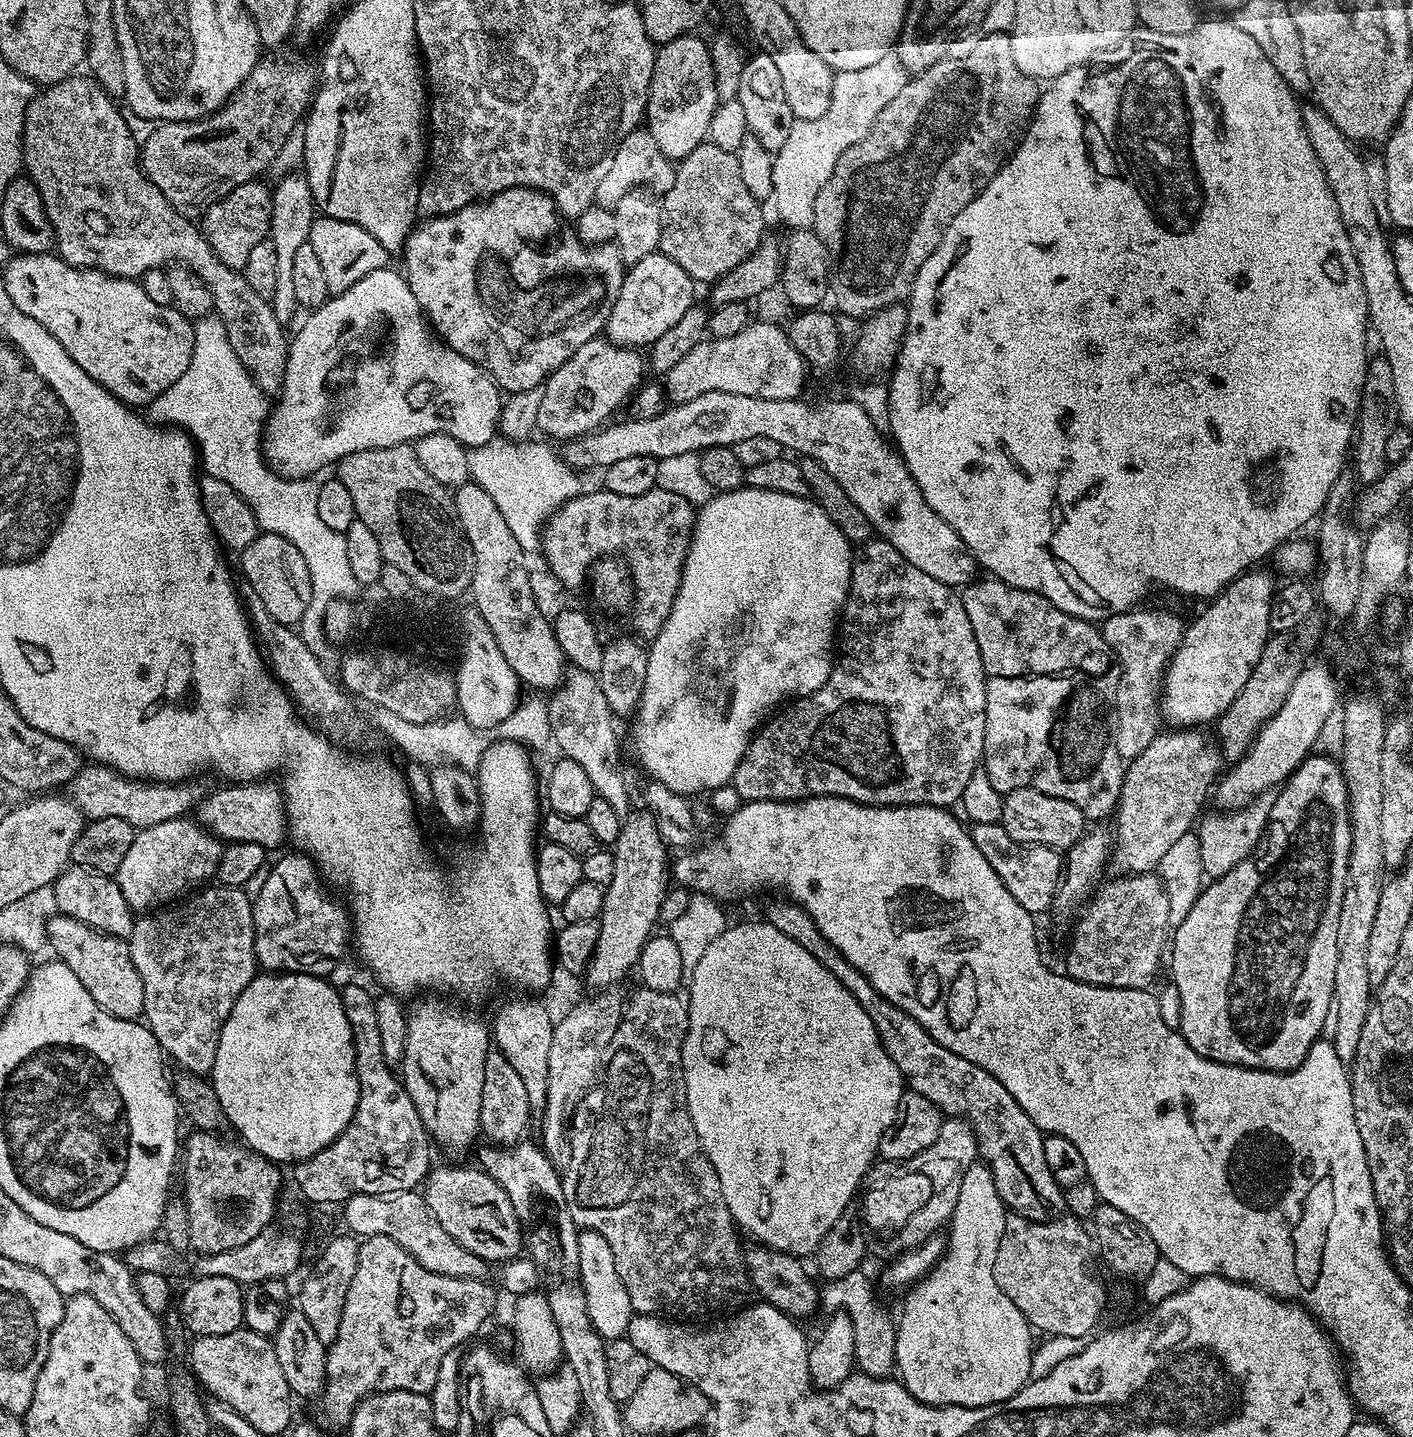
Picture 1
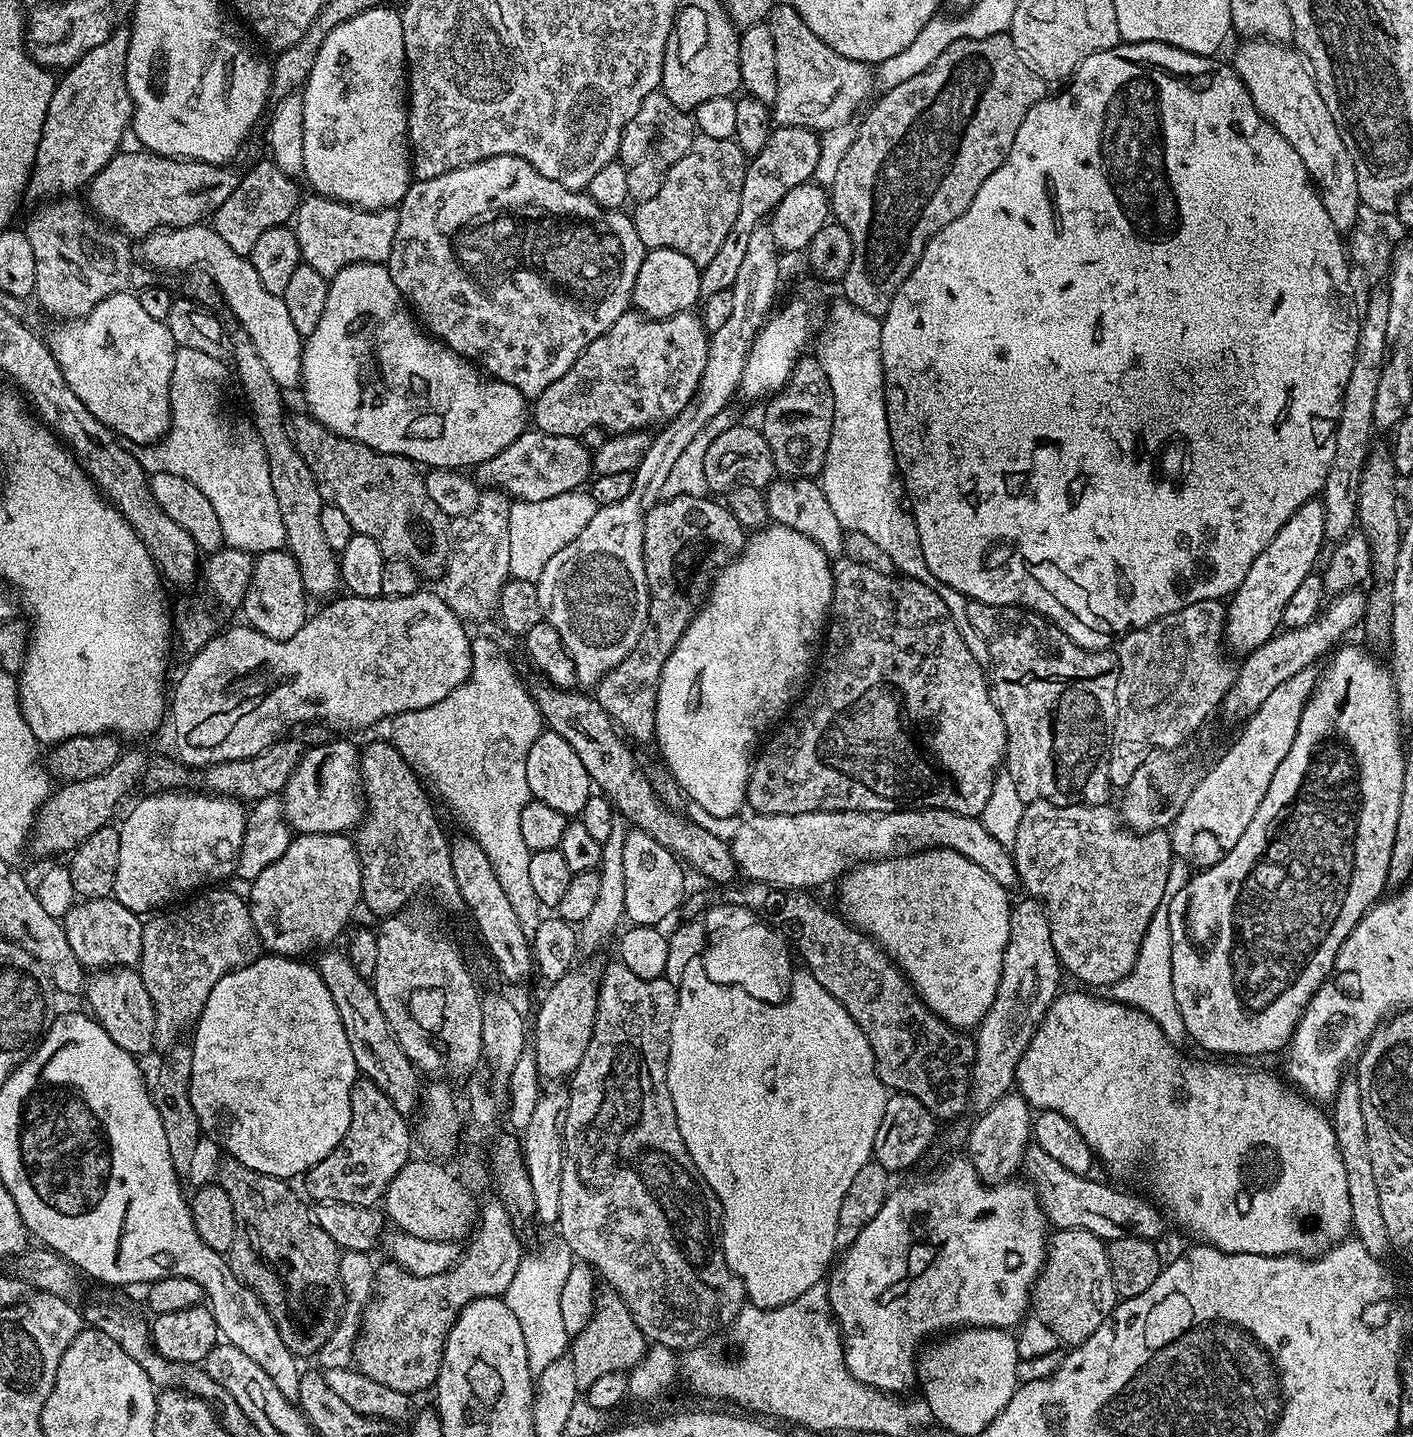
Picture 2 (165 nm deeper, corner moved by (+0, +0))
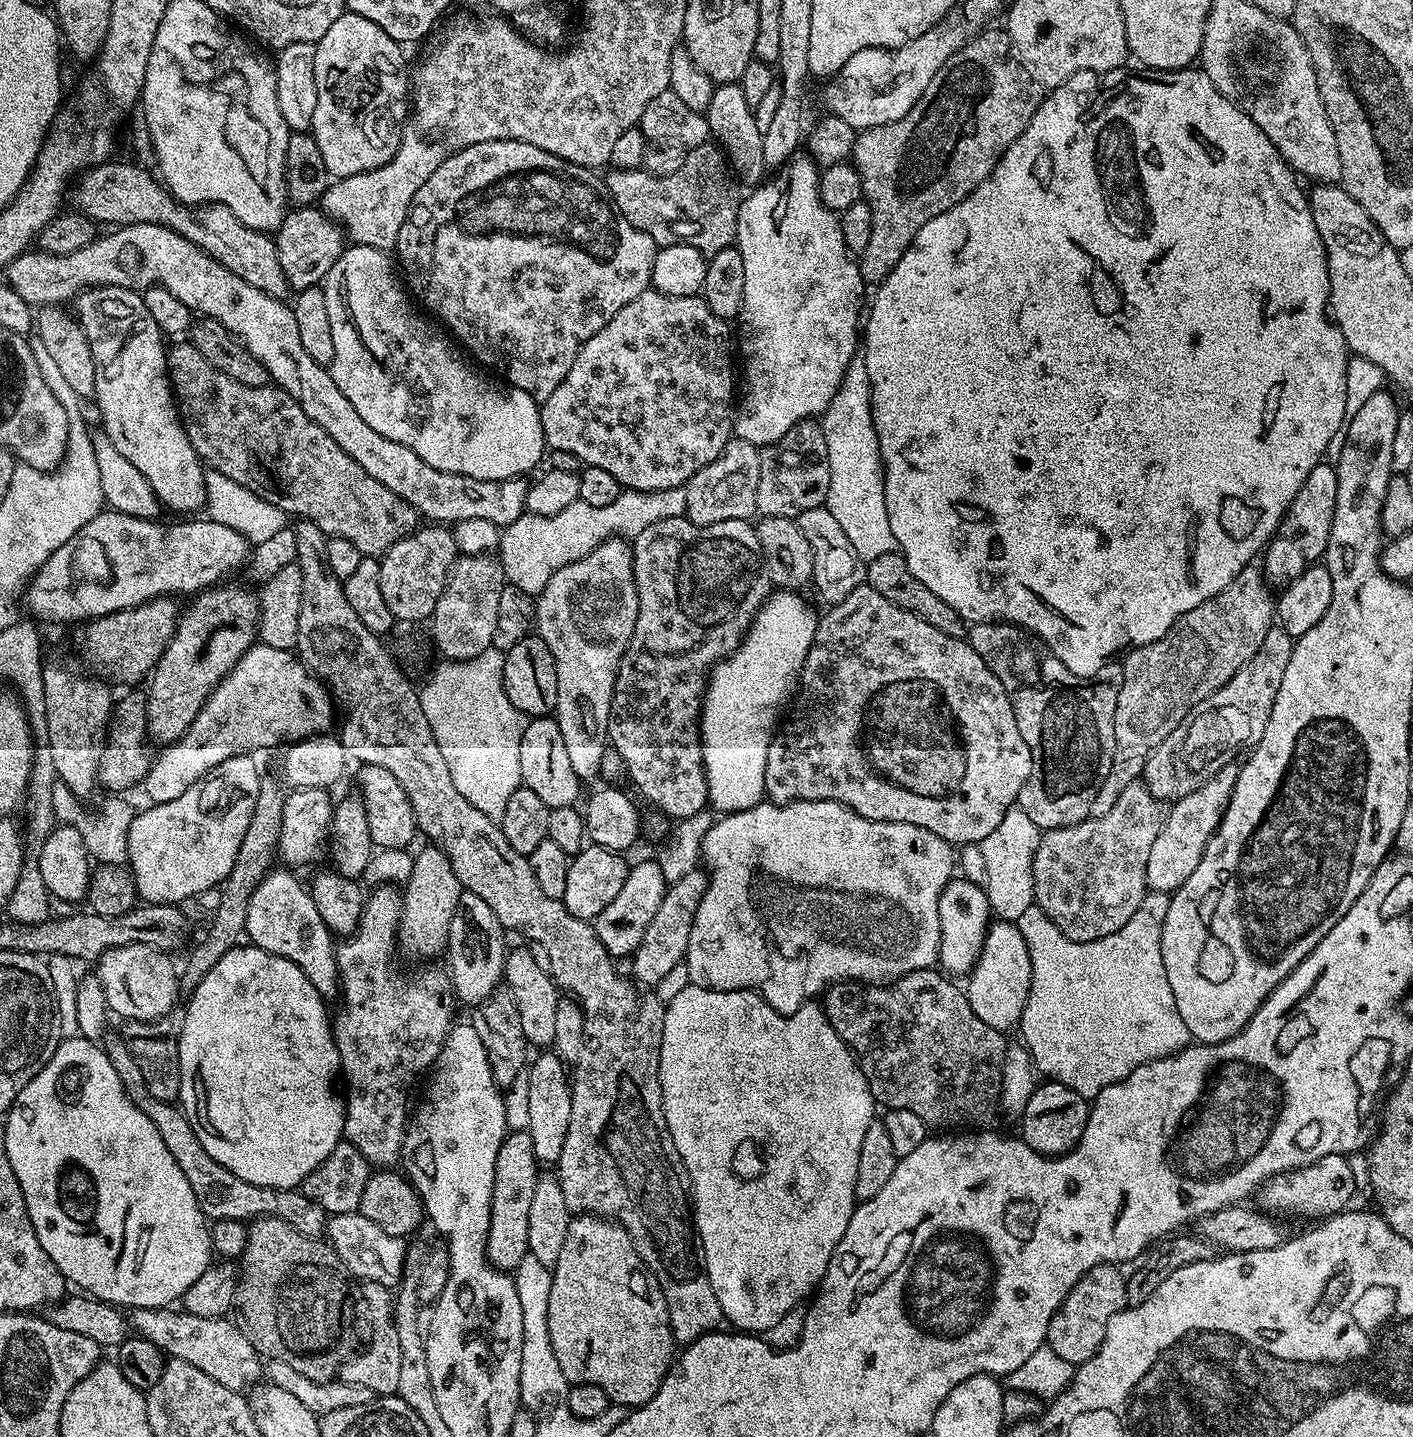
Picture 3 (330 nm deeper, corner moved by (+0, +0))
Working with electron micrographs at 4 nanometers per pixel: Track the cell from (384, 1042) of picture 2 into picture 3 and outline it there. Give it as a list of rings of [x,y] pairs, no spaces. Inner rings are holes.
[[[272,870],[268,872],[261,885],[254,890],[250,906],[246,913],[245,933],[255,947],[266,950],[278,958],[286,958],[314,982],[314,990],[332,1002],[340,994],[340,971],[336,961],[334,933],[322,922],[318,906],[314,906],[311,891],[300,885],[295,871]]]

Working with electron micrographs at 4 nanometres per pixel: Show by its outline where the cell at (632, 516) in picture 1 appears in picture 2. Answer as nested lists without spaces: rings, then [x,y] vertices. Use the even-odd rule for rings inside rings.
[[[679,496],[664,498],[644,519],[644,565],[650,593],[650,623],[634,649],[594,686],[594,698],[616,728],[629,741],[649,740],[656,735],[657,687],[662,666],[678,638],[696,617],[719,569],[732,563],[744,550],[746,529],[716,498]]]

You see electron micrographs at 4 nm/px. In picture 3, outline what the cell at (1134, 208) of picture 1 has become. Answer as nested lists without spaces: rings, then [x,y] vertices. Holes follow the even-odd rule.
[[[1199,67],[1179,68],[1173,72],[1149,71],[1144,74],[1148,76],[1135,76],[1128,71],[1079,72],[1051,89],[1041,99],[1038,110],[1034,110],[1030,126],[1018,134],[991,174],[967,198],[958,202],[958,206],[930,218],[930,222],[918,230],[906,254],[898,258],[898,266],[894,266],[894,270],[890,270],[888,277],[880,281],[875,289],[877,292],[872,300],[872,309],[869,312],[867,309],[862,324],[862,355],[872,387],[874,430],[878,434],[880,457],[884,463],[886,514],[890,518],[890,528],[894,530],[897,549],[904,557],[906,566],[910,566],[910,574],[938,594],[946,606],[954,606],[965,622],[981,624],[999,620],[1020,625],[1039,638],[1058,657],[1062,666],[1070,670],[1070,674],[1079,676],[1098,674],[1098,670],[1105,668],[1113,658],[1150,642],[1158,642],[1158,638],[1174,626],[1178,617],[1226,590],[1241,570],[1263,553],[1290,502],[1294,502],[1294,494],[1302,490],[1302,482],[1306,482],[1310,470],[1325,459],[1330,438],[1346,420],[1346,374],[1350,353],[1340,329],[1330,319],[1328,255],[1318,234],[1318,226],[1314,226],[1308,196],[1300,189],[1301,181],[1297,173],[1281,158],[1274,142],[1258,130],[1243,110],[1218,94],[1218,86],[1214,86],[1214,82],[1210,82]]]

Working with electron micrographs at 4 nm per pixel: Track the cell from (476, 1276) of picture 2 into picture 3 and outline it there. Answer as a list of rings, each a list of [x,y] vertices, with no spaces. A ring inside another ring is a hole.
[[[526,1130],[509,1131],[498,1146],[498,1158],[494,1158],[494,1194],[490,1206],[490,1230],[486,1238],[488,1263],[501,1270],[515,1270],[529,1255],[530,1198],[534,1198],[534,1186],[538,1175],[538,1161],[534,1154],[534,1142]]]

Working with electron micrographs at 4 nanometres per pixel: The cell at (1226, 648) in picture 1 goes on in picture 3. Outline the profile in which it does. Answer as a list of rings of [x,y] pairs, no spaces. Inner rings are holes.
[[[1322,462],[1310,470],[1306,482],[1302,482],[1302,490],[1294,494],[1294,502],[1290,502],[1262,553],[1262,567],[1269,585],[1283,586],[1294,582],[1298,574],[1323,557],[1330,538],[1330,526],[1334,522],[1334,502],[1338,502],[1336,469],[1331,463]]]

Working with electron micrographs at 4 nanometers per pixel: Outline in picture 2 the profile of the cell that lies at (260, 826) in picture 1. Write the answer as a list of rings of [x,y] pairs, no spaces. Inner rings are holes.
[[[325,739],[301,756],[282,793],[284,817],[296,834],[348,834],[366,815],[360,783],[360,752],[348,740]]]

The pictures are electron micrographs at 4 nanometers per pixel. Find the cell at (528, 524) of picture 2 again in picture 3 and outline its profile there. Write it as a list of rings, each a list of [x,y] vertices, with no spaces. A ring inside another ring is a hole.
[[[671,488],[657,492],[621,491],[610,506],[590,506],[590,502],[580,499],[570,502],[566,510],[558,510],[553,516],[520,516],[513,524],[503,525],[500,534],[498,559],[504,568],[505,581],[511,587],[539,597],[540,592],[550,582],[553,572],[578,558],[586,558],[602,542],[613,539],[617,534],[624,538],[634,538],[646,526],[662,522],[662,518],[674,518],[686,513],[684,488]]]

